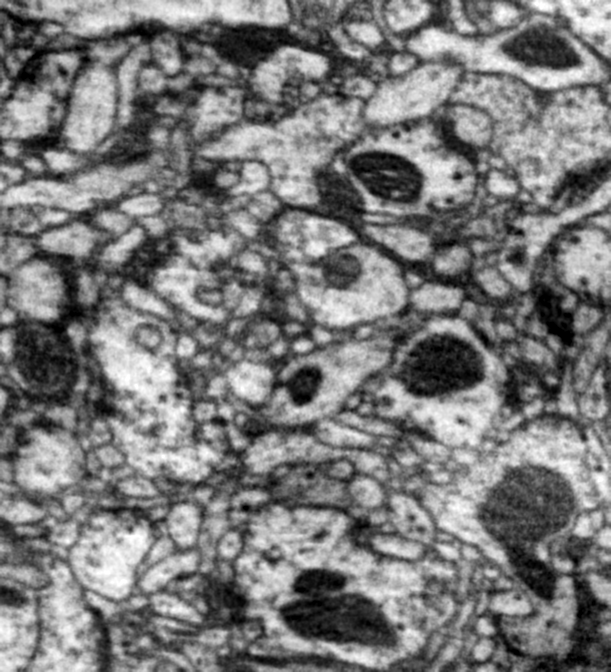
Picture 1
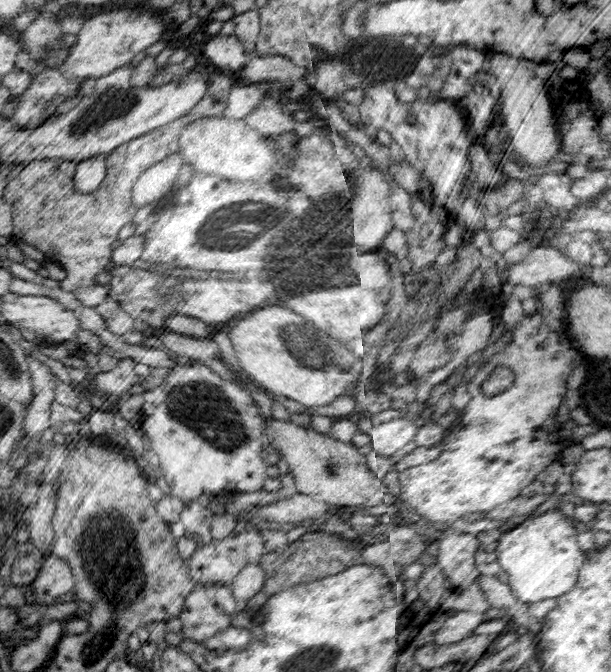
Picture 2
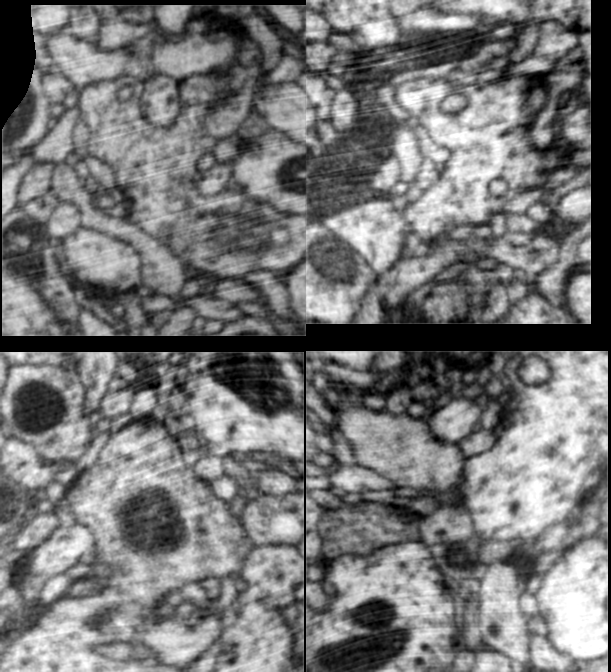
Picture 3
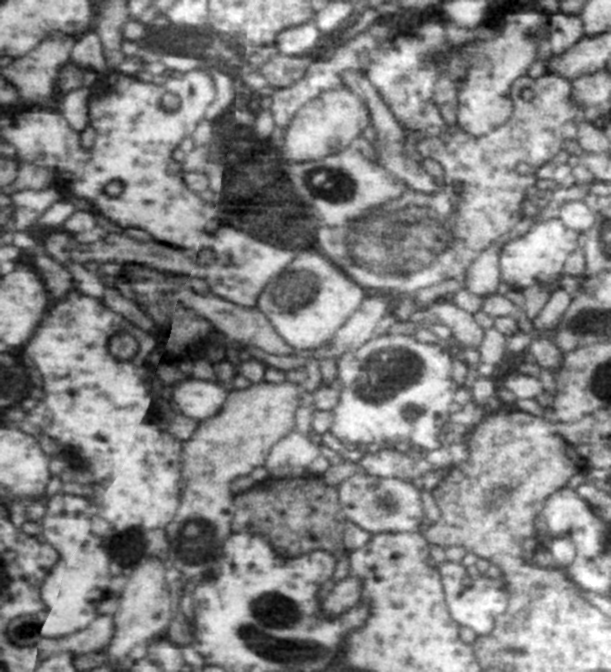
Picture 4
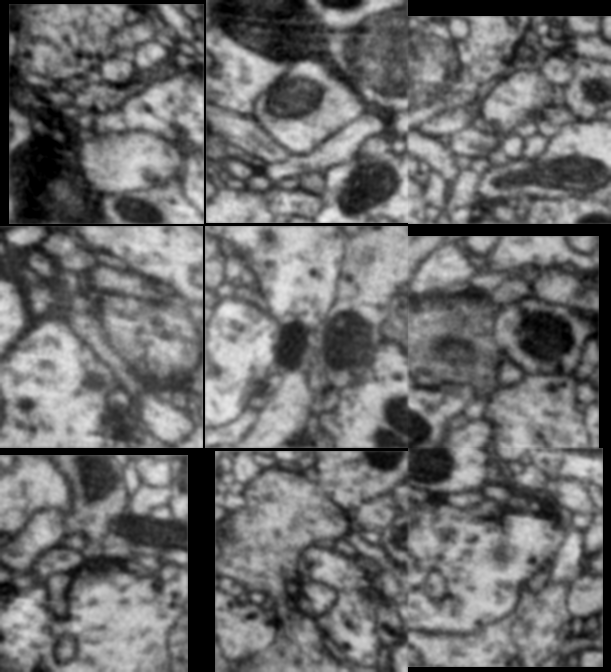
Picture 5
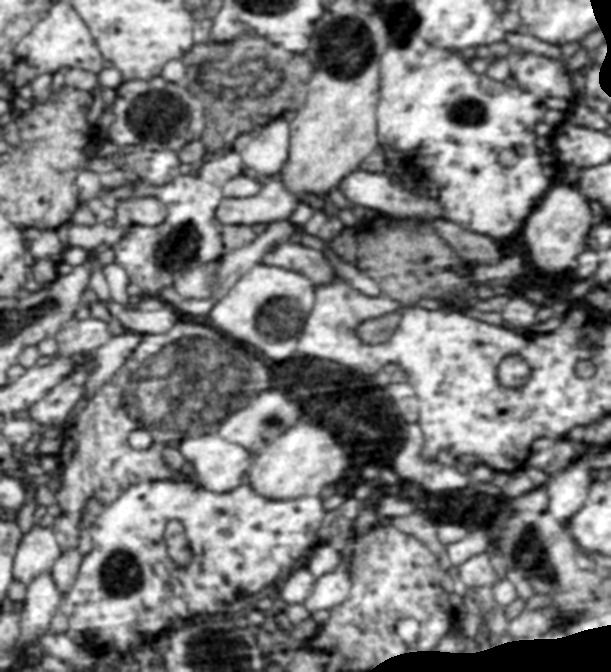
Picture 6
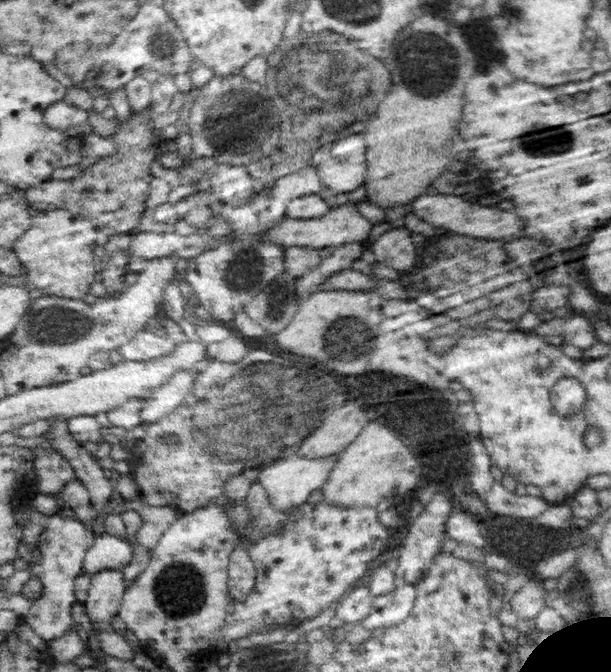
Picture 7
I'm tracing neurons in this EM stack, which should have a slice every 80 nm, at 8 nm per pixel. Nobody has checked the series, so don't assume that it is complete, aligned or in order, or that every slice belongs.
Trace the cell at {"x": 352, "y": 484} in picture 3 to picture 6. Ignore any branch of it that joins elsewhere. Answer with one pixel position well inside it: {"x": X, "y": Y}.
{"x": 266, "y": 154}

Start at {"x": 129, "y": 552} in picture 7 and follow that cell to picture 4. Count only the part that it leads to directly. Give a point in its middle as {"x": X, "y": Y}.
{"x": 593, "y": 90}

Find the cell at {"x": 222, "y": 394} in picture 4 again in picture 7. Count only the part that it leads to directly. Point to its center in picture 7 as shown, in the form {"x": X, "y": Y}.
{"x": 460, "y": 215}

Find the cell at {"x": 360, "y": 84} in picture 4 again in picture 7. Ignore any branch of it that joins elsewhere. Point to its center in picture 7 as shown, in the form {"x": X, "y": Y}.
{"x": 291, "y": 482}

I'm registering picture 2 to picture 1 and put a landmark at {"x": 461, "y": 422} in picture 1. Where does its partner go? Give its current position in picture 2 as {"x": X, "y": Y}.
{"x": 183, "y": 471}

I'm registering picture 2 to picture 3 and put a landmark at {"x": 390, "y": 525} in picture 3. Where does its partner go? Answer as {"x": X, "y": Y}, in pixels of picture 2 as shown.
{"x": 334, "y": 553}

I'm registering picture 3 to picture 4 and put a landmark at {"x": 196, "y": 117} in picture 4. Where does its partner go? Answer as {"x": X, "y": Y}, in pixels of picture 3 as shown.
{"x": 423, "y": 121}

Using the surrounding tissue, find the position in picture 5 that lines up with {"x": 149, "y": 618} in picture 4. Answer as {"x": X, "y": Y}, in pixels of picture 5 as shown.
{"x": 295, "y": 417}

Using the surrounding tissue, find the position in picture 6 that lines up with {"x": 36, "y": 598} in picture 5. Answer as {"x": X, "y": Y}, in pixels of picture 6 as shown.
{"x": 556, "y": 417}

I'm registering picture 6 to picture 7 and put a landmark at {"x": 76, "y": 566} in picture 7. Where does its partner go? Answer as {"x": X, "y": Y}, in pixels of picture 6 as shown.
{"x": 10, "y": 567}

